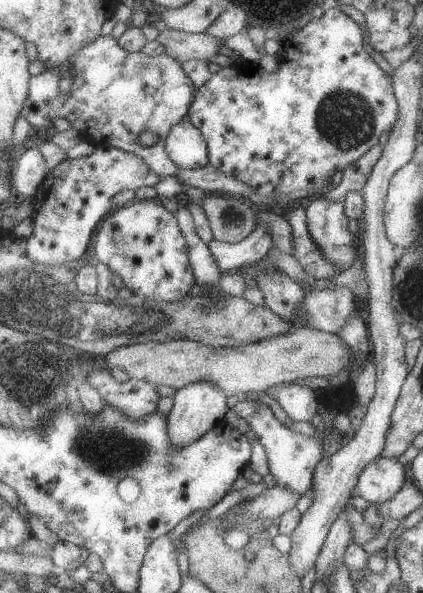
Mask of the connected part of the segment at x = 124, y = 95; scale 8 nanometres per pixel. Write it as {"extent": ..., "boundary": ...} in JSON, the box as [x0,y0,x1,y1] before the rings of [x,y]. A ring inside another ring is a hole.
{"extent":[22,35,197,178],"boundary":[[[105,35],[100,36],[96,42],[84,46],[72,60],[76,82],[70,94],[66,94],[61,88],[64,82],[64,72],[58,68],[50,68],[40,75],[33,75],[31,93],[22,115],[32,124],[42,130],[43,133],[53,133],[53,122],[59,118],[68,120],[81,136],[90,140],[98,148],[116,147],[138,156],[142,156],[163,178],[177,176],[181,170],[180,165],[172,158],[168,150],[168,138],[176,124],[180,124],[191,113],[192,105],[196,100],[197,86],[192,77],[184,70],[184,65],[178,58],[166,53],[160,56],[148,56],[144,52],[132,53],[124,48],[118,38]],[[144,132],[154,132],[158,135],[158,142],[150,147],[142,144]]]}

